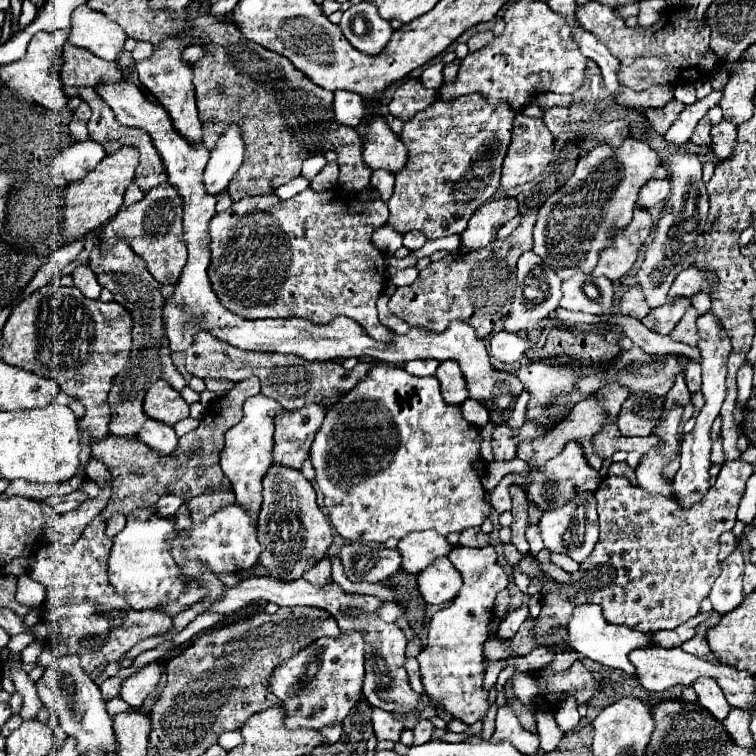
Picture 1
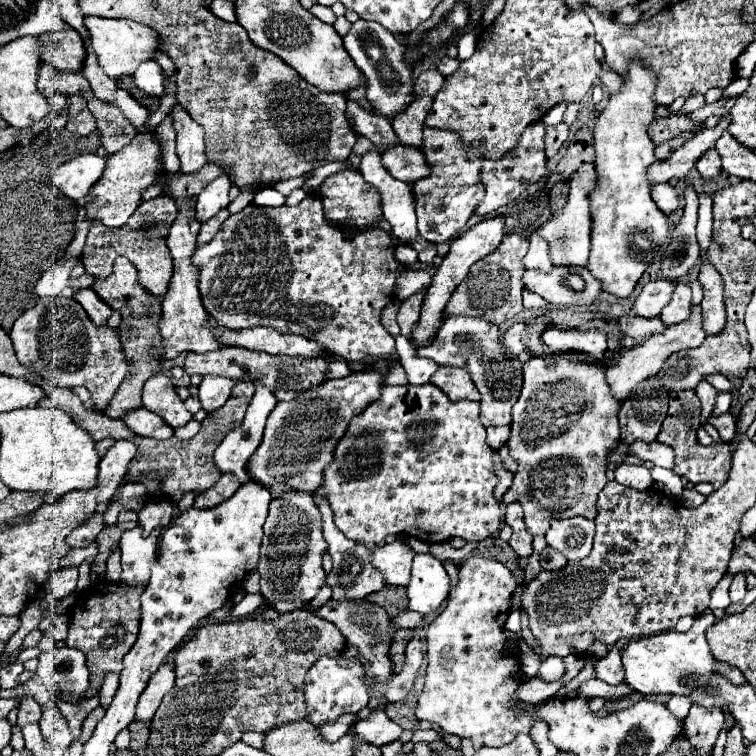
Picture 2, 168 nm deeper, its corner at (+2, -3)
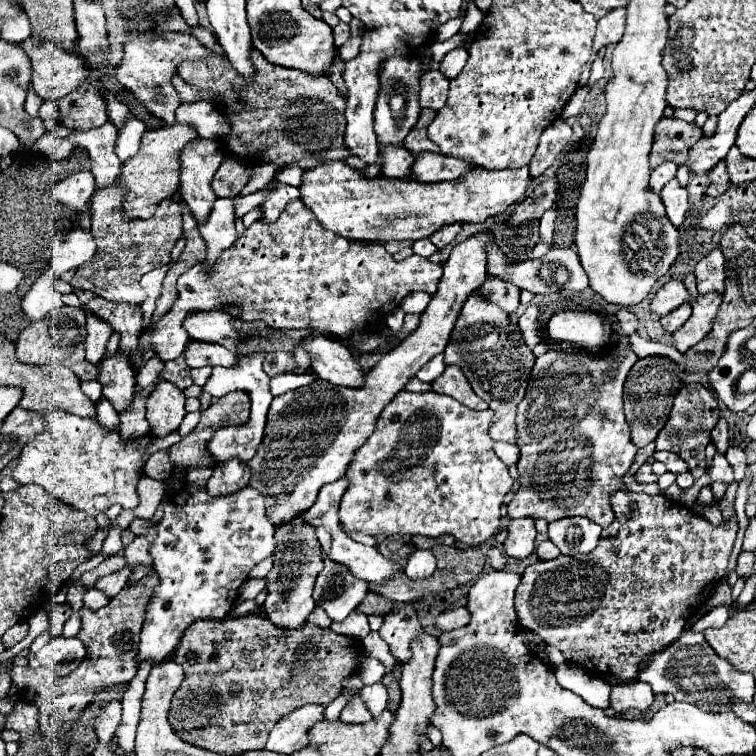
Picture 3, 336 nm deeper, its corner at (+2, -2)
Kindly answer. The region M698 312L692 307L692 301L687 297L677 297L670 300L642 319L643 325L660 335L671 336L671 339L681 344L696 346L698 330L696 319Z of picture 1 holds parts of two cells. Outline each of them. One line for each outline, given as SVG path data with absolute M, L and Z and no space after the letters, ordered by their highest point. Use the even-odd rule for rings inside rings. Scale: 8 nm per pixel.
M677 297L670 300L657 309L650 310L650 313L642 319L643 325L649 330L654 330L660 335L670 336L671 331L675 328L679 320L683 318L683 314L688 307L692 306L692 301L687 297Z
M688 307L683 318L679 320L679 323L671 331L671 339L681 344L687 344L689 346L696 346L698 341L698 330L696 327L696 319L698 312L695 308Z

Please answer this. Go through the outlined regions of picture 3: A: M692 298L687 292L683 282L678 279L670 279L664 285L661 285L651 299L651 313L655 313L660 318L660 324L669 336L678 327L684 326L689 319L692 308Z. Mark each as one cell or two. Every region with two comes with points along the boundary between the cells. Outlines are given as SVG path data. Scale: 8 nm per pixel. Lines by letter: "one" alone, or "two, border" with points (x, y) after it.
A: two, border (689, 302), (682, 302), (661, 317)

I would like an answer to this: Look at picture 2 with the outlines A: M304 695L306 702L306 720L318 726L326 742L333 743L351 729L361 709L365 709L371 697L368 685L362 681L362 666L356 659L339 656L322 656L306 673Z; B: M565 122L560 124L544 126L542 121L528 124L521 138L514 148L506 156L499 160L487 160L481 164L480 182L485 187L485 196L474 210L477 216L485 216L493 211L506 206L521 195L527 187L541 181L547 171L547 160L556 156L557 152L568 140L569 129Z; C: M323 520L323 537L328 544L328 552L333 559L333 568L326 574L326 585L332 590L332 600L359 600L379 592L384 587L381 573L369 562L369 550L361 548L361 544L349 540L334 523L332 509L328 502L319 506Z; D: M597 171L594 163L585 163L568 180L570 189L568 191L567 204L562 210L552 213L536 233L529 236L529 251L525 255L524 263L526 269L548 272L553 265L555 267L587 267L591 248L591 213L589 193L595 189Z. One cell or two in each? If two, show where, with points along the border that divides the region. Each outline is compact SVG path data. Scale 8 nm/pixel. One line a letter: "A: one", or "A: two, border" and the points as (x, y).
A: two, border (356, 714), (344, 713), (335, 719), (322, 723), (318, 727)
B: two, border (546, 127), (544, 129), (543, 146), (547, 159)
C: one
D: two, border (536, 233), (548, 244), (553, 264)

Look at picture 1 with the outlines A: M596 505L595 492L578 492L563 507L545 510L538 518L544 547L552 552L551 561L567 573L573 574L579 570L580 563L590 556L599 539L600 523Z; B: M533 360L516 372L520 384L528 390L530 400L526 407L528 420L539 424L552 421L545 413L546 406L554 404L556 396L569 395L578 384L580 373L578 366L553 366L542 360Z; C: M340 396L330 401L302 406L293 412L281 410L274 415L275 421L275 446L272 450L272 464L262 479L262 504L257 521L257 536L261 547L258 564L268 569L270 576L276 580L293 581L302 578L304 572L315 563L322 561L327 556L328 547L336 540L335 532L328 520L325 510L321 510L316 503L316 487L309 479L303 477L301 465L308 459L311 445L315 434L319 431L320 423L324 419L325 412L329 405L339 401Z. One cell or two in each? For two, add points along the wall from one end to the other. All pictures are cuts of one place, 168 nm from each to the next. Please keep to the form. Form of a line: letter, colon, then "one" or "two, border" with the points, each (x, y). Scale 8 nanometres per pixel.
A: two, border (552, 553), (562, 552), (579, 563)
B: one
C: two, border (272, 464), (276, 463), (284, 467), (299, 469)

